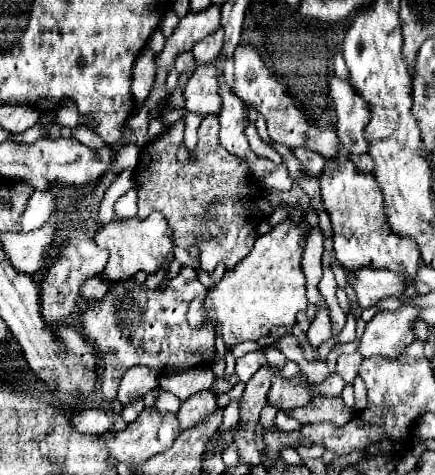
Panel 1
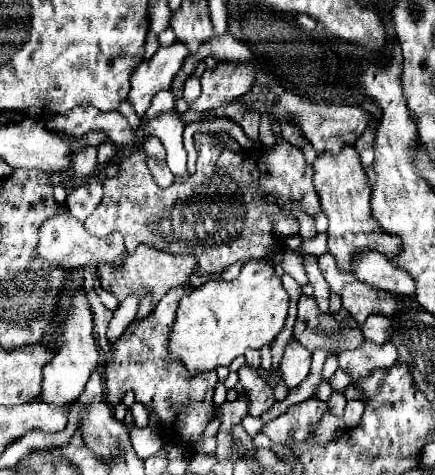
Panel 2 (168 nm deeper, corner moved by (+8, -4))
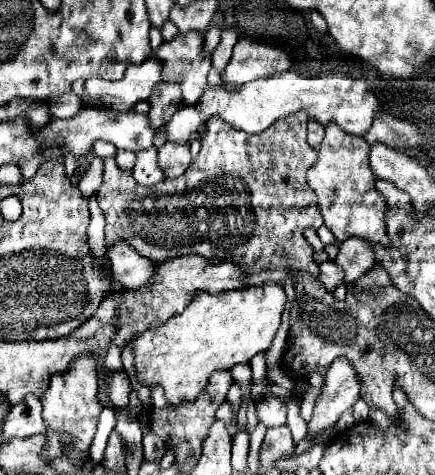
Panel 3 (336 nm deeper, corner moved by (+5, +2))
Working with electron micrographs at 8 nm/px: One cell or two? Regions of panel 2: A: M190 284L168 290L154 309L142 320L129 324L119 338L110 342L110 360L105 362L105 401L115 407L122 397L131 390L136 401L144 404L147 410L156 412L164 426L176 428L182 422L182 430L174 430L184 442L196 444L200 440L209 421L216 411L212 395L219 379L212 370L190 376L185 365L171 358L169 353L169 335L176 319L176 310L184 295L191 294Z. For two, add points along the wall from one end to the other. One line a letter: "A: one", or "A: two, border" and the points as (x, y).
A: one

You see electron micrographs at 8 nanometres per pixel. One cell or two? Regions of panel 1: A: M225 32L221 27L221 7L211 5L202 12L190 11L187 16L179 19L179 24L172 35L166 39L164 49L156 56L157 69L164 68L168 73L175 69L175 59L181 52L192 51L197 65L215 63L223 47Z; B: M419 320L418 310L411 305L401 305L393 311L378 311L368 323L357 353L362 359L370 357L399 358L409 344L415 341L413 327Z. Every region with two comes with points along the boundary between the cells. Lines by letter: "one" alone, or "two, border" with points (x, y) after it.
A: two, border (220, 27), (200, 39), (191, 50)
B: one

